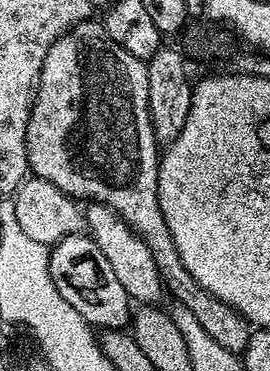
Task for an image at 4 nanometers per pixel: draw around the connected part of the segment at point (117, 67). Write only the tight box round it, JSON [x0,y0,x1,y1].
[26,18,250,353]

